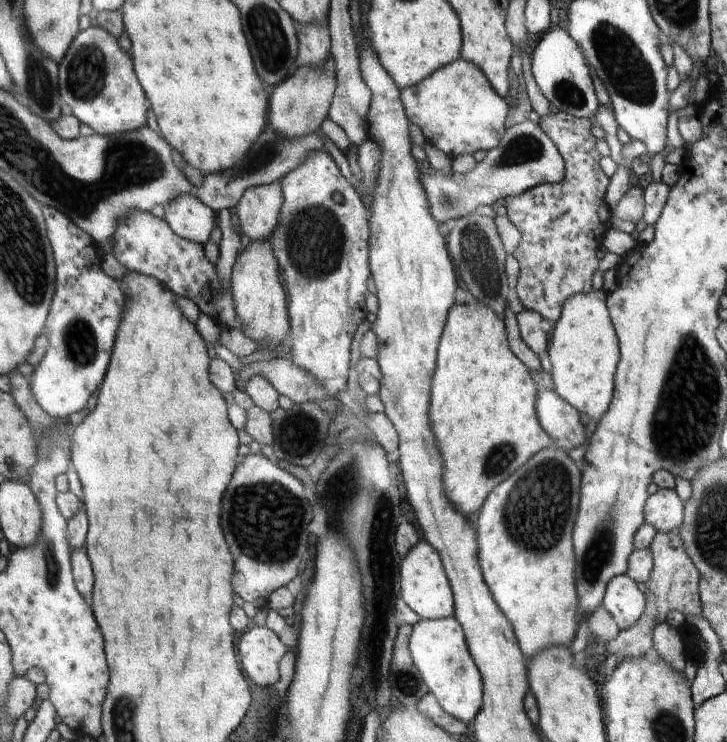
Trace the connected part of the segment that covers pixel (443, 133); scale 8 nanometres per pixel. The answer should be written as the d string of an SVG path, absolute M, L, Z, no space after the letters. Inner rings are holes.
M458 58L414 87L401 90L407 118L422 131L426 144L434 146L448 158L473 155L476 150L499 147L506 134L508 104L495 92L487 76L472 61Z

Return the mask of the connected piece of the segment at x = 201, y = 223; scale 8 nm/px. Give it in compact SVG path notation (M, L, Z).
M184 194L164 209L164 220L185 240L206 245L211 233L215 231L214 212L194 196Z

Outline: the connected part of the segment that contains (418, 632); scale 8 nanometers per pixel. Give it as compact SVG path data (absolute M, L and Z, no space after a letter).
M456 618L421 619L414 626L410 652L415 668L447 714L463 724L473 723L484 706L484 678L471 656L466 633Z

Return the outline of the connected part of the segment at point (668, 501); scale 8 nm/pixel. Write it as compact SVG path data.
M658 488L643 509L645 523L658 533L676 533L683 523L683 503L673 489Z

